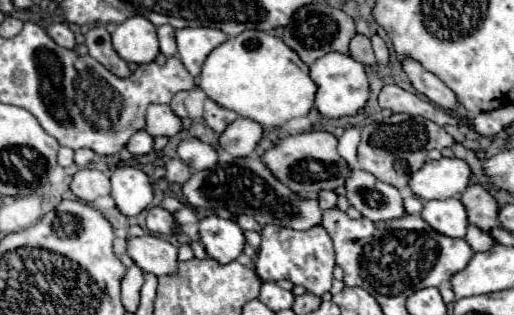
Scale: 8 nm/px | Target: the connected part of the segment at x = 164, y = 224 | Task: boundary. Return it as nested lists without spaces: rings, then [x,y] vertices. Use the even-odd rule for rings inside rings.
[[[152,207],[148,211],[148,219],[146,219],[146,225],[152,233],[178,233],[180,227],[176,225],[172,213],[168,213],[166,209],[162,207]]]

